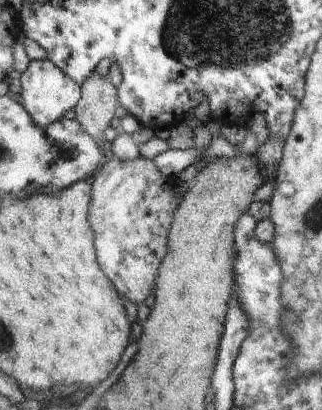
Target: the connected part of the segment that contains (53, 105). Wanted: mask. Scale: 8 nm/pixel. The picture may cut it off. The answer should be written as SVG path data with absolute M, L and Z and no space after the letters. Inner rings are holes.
M31 60L19 79L22 83L20 99L24 108L42 126L48 126L48 124L62 119L62 116L68 110L75 108L80 100L80 86L77 81L66 76L66 73L62 72L62 69L58 68L51 60Z

